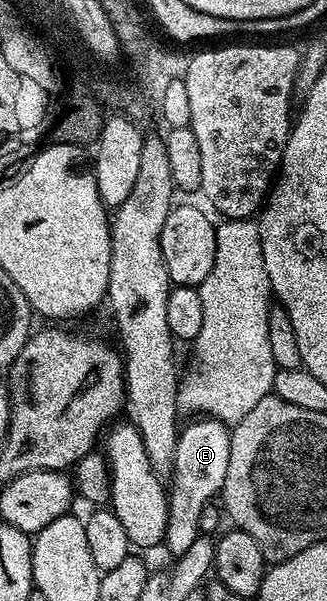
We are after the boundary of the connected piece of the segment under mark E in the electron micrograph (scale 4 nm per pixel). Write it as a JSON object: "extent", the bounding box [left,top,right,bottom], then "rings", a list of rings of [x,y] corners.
{"extent":[163,417,231,557],"rings":[[[195,417],[190,420],[192,423],[185,422],[178,432],[176,441],[176,456],[173,457],[172,473],[169,478],[169,494],[167,497],[167,528],[163,543],[172,551],[172,556],[178,557],[193,545],[201,537],[199,522],[203,519],[203,510],[207,507],[207,502],[211,498],[218,496],[225,485],[225,472],[229,465],[229,441],[231,432],[228,424],[222,423],[220,419],[210,417]]]}

